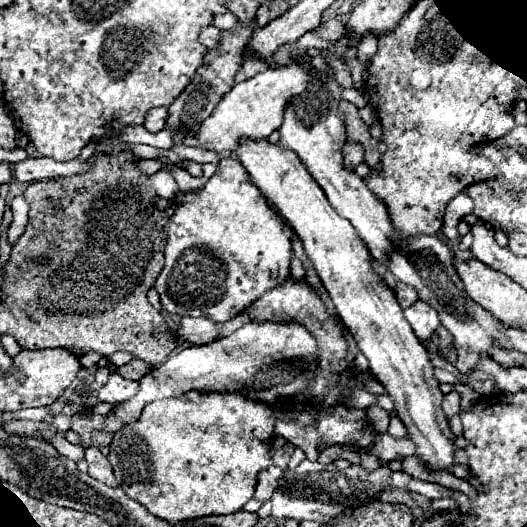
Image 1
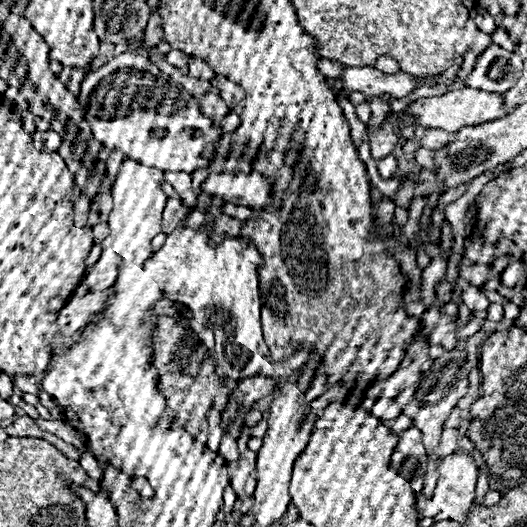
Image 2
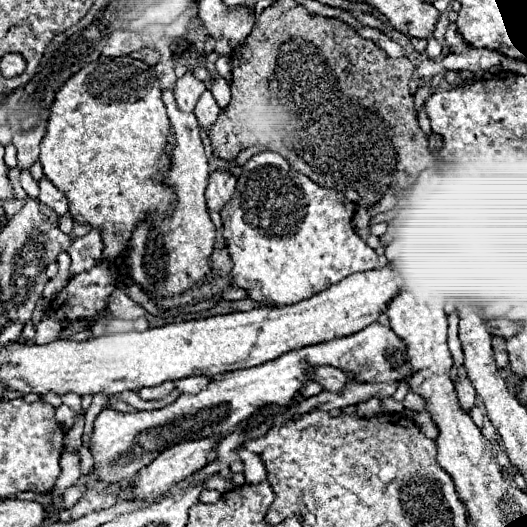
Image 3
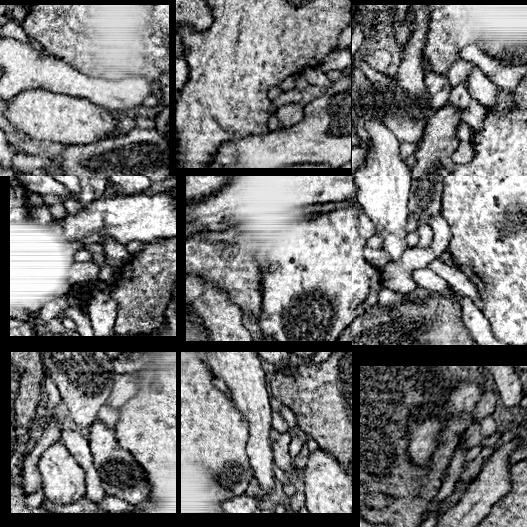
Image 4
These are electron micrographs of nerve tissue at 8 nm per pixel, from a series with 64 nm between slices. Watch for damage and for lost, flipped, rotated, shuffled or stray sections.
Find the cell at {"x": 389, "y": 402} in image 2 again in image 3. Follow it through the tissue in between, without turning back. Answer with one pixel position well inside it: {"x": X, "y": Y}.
{"x": 49, "y": 195}

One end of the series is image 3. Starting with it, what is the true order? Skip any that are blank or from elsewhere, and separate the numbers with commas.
3, 1, 4, 2

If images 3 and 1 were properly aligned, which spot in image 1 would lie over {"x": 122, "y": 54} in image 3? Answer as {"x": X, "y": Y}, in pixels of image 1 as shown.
{"x": 111, "y": 465}

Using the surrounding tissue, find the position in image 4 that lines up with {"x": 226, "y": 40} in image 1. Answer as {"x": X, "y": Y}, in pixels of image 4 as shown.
{"x": 445, "y": 142}

